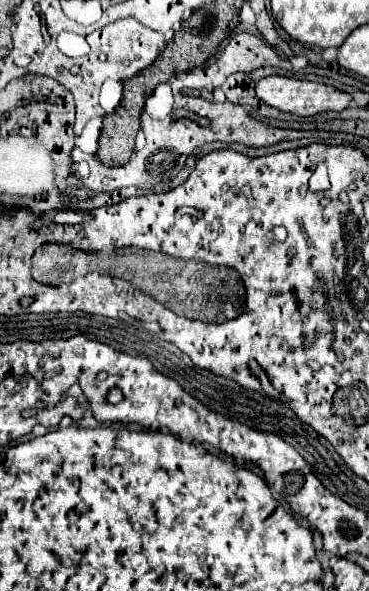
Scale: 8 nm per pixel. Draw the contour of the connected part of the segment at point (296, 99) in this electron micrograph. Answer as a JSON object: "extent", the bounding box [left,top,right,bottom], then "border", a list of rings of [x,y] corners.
{"extent":[255,76,351,116],"border":[[[267,76],[263,80],[257,82],[255,86],[255,92],[257,96],[281,110],[281,112],[291,112],[291,114],[297,114],[297,116],[315,116],[311,112],[327,112],[327,110],[335,110],[335,112],[341,112],[343,108],[351,106],[351,94],[347,92],[341,92],[333,86],[327,86],[327,84],[319,84],[319,82],[309,82],[309,80],[297,80],[297,78],[287,78],[287,76]]]}

